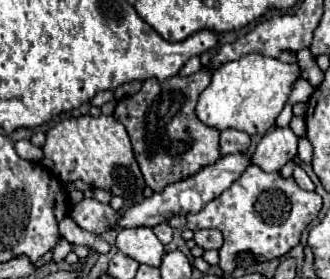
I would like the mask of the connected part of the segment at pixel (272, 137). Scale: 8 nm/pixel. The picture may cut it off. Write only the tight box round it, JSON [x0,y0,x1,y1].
[253,128,297,172]

